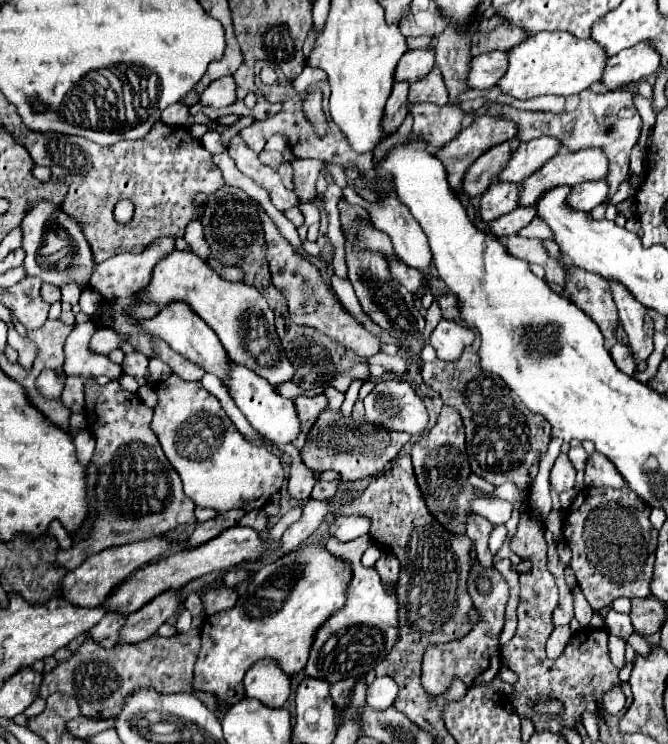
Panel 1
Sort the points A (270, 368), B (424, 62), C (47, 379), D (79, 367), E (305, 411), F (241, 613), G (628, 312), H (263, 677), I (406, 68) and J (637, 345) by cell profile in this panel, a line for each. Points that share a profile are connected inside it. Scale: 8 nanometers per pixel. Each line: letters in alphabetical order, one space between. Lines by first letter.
A
B I
C
D
E
F
G J
H

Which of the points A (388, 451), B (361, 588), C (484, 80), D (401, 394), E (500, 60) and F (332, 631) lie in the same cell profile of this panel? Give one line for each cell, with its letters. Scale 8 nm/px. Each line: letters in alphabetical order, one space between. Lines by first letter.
A
B F
C E
D

